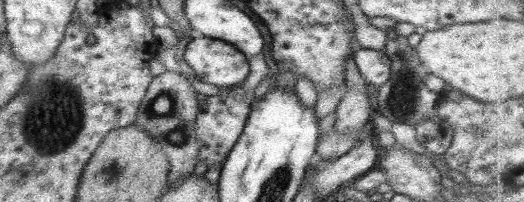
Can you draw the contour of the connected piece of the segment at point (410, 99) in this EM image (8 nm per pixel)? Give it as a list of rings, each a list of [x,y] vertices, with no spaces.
[[[393,27],[385,29],[387,40],[383,47],[383,54],[390,62],[390,75],[374,91],[378,101],[377,111],[380,116],[392,123],[404,123],[416,128],[416,125],[437,116],[436,109],[443,98],[444,91],[433,92],[425,85],[428,74],[427,68],[421,63],[415,48],[408,45],[406,36],[399,36]]]

